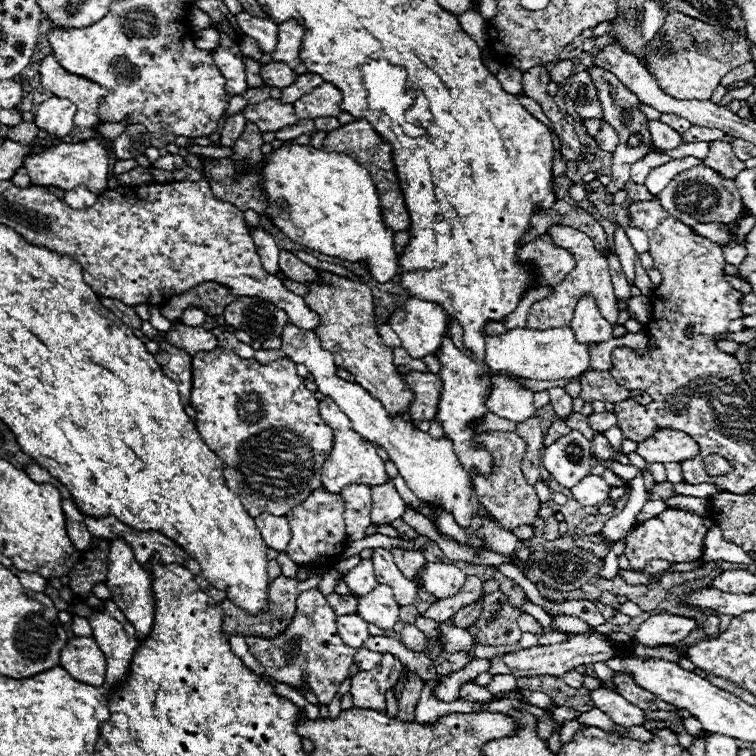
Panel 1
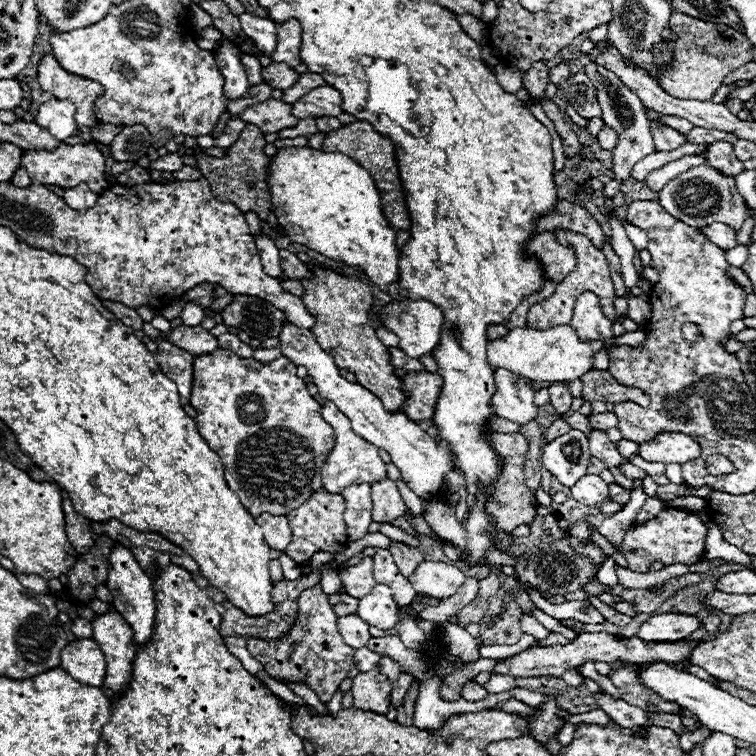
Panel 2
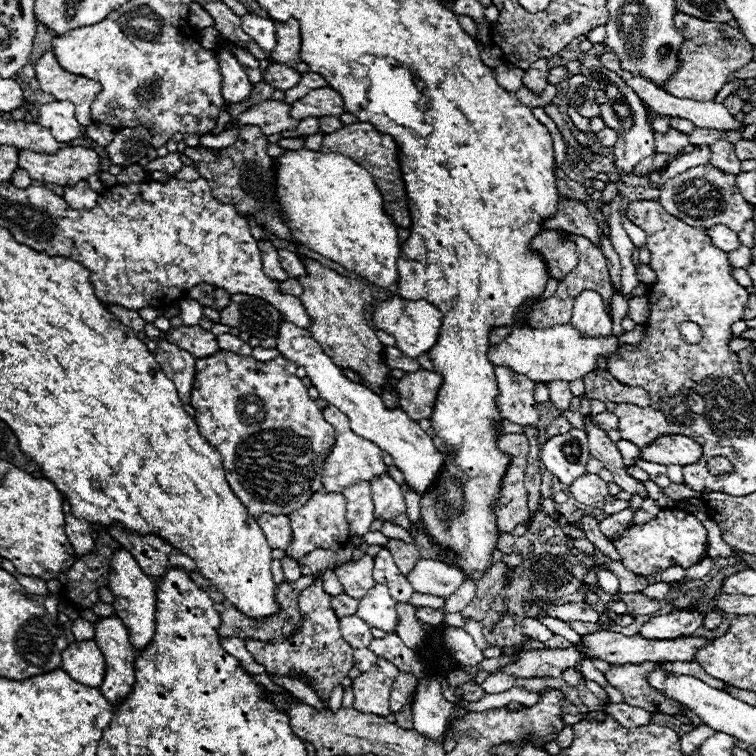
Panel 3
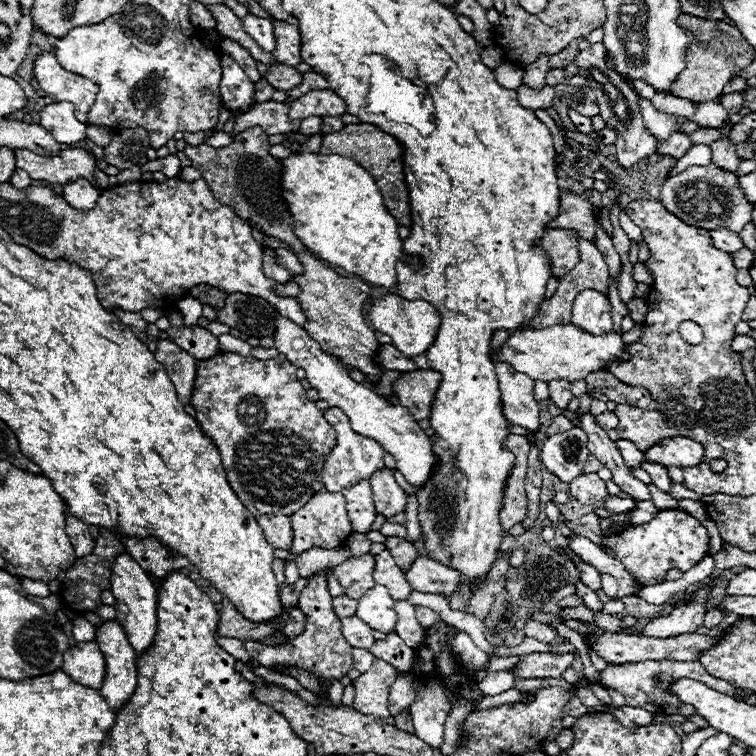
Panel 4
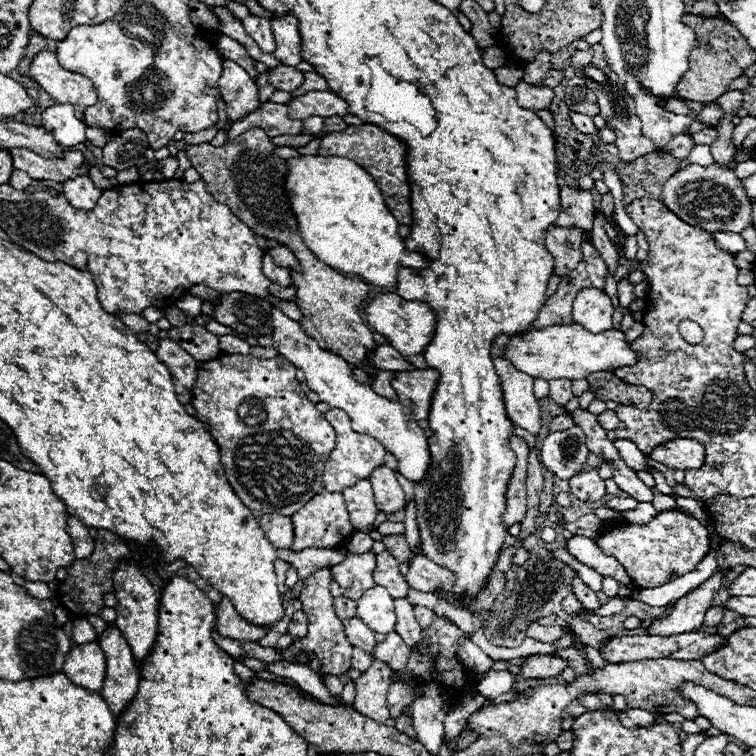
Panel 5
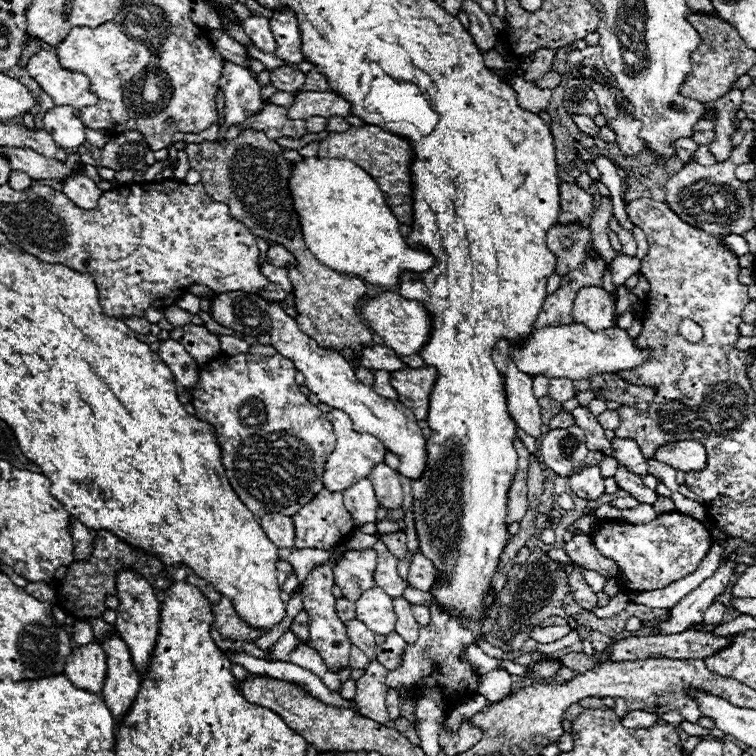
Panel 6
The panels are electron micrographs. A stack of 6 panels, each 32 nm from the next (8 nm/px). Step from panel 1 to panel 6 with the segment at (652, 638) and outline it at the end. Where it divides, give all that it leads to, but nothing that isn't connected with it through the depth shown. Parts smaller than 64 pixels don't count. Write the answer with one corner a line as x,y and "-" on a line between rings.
720,564
720,568
704,580
696,590
686,594
674,608
668,620
656,624
656,632
660,634
680,634
690,630
694,624
702,624
706,608
714,602
714,598
726,588
736,564

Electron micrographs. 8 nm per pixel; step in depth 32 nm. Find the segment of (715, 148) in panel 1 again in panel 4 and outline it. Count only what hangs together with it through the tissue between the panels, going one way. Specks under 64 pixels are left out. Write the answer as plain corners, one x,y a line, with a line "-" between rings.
725,124
720,133
722,138
712,143
712,164
718,164
718,168
726,168
728,172
738,172
738,166
740,166
740,160
736,156
736,146
729,140
728,134
732,127

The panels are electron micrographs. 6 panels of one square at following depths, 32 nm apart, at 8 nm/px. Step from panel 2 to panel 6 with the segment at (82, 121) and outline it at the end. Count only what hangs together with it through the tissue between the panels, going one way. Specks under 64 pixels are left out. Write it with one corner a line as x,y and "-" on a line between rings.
40,50
28,62
28,76
54,100
56,106
72,106
76,112
84,106
94,106
96,96
90,92
90,80
80,72
64,70
54,50

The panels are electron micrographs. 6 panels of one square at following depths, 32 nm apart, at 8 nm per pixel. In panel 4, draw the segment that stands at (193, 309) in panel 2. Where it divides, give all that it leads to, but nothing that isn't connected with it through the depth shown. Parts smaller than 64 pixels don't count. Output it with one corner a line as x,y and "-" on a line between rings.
190,296
182,298
182,300
176,304
176,308
180,310
186,326
194,326
194,324
198,322
198,318
202,316
202,304
200,304
198,300
192,300

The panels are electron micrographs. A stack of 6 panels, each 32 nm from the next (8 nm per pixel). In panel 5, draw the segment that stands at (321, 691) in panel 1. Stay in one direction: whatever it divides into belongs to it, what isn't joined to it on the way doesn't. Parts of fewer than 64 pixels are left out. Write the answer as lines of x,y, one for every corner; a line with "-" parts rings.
320,568
314,574
310,574
306,578
306,586
300,592
300,602
302,602
302,612
306,612
308,616
308,634
302,638
296,638
294,644
286,650
286,652
278,652
276,648
264,648
256,642
244,642
244,650
248,652
250,658
256,658
264,664
274,664
274,662
292,662
296,664
296,656
308,654
308,656
316,656
320,662
320,672
322,674
332,674
332,676
342,676
344,672
348,672
352,668
352,646
344,636
344,628
340,618
334,612
334,598
330,594
330,580
332,580
332,572
330,568

